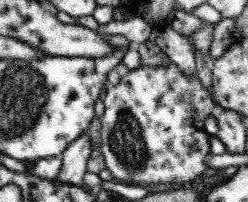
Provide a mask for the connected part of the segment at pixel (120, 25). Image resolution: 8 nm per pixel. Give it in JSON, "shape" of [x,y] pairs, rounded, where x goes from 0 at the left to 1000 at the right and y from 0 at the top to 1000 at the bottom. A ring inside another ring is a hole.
{"shape":[[[540,79],[516,99],[464,94],[419,119],[419,129],[403,119],[387,153],[411,178],[440,168],[500,173],[524,203],[512,238],[565,248],[581,213],[601,203],[613,139],[617,124],[577,94],[577,79]]]}

